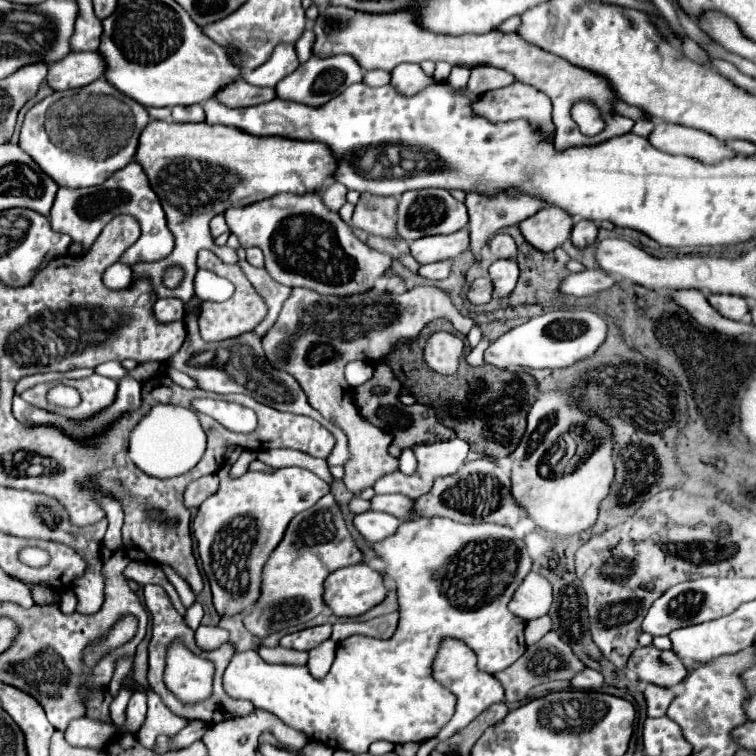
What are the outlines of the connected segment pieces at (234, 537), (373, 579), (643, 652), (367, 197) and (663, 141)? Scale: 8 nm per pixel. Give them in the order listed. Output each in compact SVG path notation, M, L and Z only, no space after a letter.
M226 464L217 472L220 480L219 489L199 507L193 521L197 549L203 561L203 571L211 583L213 605L219 617L233 617L255 605L261 593L261 571L273 549L283 539L289 521L297 513L313 507L329 491L329 485L323 479L301 467L285 467L285 469L277 469L275 473L248 471L236 479L230 478L230 469L231 465Z
M367 563L337 569L325 581L325 605L337 617L359 617L385 597L383 575Z
M637 647L627 665L645 683L659 687L673 687L687 677L685 665L673 651L659 651L657 647Z
M361 193L351 225L371 235L395 237L395 213L397 197L375 197L371 193Z
M655 121L655 129L647 137L653 147L673 155L689 155L703 163L717 163L725 157L733 157L733 153L723 141L703 133L699 129L669 125L665 121Z

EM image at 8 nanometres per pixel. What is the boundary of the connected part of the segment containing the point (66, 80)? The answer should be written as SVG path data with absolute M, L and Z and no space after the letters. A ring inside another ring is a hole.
M97 51L69 53L65 59L57 61L55 65L49 65L47 83L55 91L77 89L95 79L101 79L105 67L107 65L103 65L103 57L99 57Z

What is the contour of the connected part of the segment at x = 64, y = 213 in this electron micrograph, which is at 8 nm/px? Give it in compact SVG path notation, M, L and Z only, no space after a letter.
M131 161L123 169L115 171L107 181L103 181L103 185L93 185L87 189L59 189L49 219L55 231L67 233L75 243L83 243L87 251L99 237L101 229L117 215L133 215L141 225L141 237L123 253L123 257L119 258L120 262L135 265L143 261L159 261L173 251L175 237L169 231L161 203L149 187L147 175L137 161Z

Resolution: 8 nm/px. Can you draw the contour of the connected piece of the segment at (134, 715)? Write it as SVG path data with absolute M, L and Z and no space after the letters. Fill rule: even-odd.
M133 693L129 705L127 705L127 719L125 725L121 727L121 731L131 731L137 733L139 727L145 721L145 711L147 711L147 695L145 693Z

